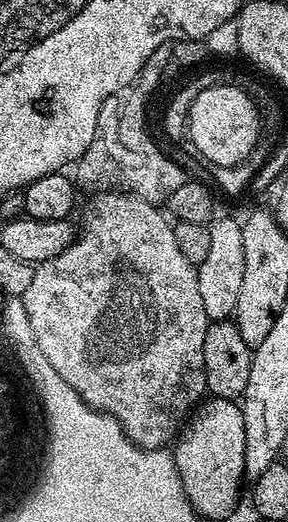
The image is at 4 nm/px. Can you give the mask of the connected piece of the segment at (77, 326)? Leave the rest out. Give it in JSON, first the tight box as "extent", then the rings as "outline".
{"extent":[22,192,209,449],"outline":[[[95,192],[92,197],[83,208],[83,225],[78,225],[75,241],[61,254],[57,254],[57,258],[49,258],[49,262],[36,267],[33,282],[29,282],[29,290],[25,290],[22,297],[25,314],[37,338],[37,346],[41,346],[41,354],[53,362],[53,370],[57,370],[57,374],[61,374],[61,378],[65,378],[65,382],[77,390],[77,394],[88,406],[104,412],[106,416],[112,416],[123,427],[128,440],[137,447],[166,449],[176,439],[181,425],[207,392],[205,330],[209,321],[197,287],[197,268],[189,262],[189,258],[185,258],[185,254],[181,254],[172,221],[156,205],[139,196],[132,196],[130,192]]]}

